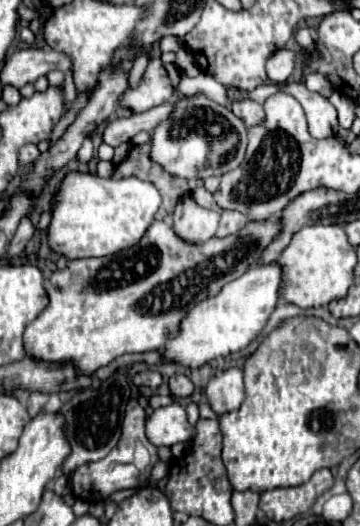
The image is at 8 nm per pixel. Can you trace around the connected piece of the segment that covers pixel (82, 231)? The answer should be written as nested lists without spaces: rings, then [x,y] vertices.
[[[68,172],[52,198],[52,222],[48,226],[48,246],[56,252],[66,256],[68,260],[74,258],[90,258],[90,256],[108,256],[118,250],[134,246],[150,222],[154,220],[156,210],[160,208],[160,196],[154,184],[142,182],[138,178],[100,178],[98,174],[88,172]]]

